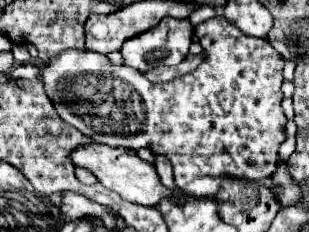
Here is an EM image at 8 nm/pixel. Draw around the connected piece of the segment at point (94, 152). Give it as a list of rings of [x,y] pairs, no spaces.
[[[92,143],[88,147],[78,147],[76,151],[72,151],[70,159],[74,161],[76,167],[86,167],[88,171],[92,171],[104,187],[116,191],[124,201],[144,205],[144,207],[156,207],[160,203],[160,199],[172,199],[174,197],[176,203],[182,203],[182,199],[184,199],[184,193],[178,193],[174,189],[164,187],[158,179],[154,165],[142,161],[130,149],[112,149],[108,145]]]

